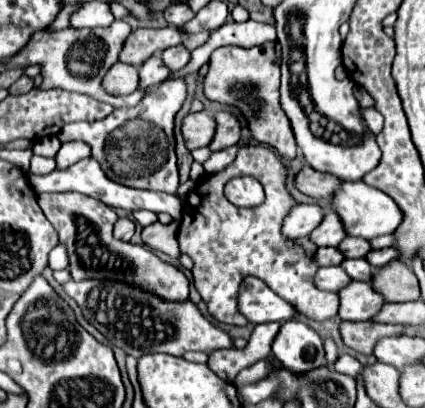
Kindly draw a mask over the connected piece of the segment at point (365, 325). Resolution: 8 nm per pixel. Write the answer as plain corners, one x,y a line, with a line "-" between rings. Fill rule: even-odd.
342,322
340,324
342,342
360,354
372,354
372,348
380,338
402,334
402,330
404,330
402,326
376,324
376,322

